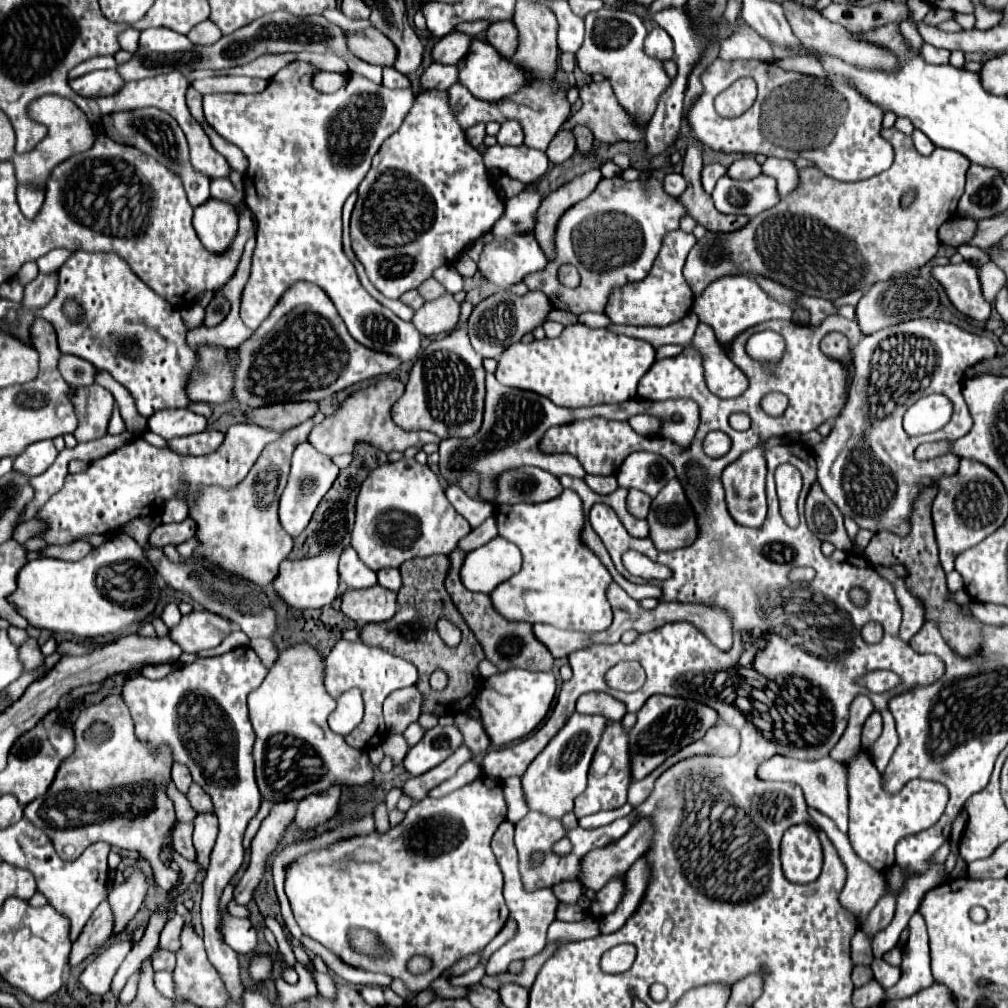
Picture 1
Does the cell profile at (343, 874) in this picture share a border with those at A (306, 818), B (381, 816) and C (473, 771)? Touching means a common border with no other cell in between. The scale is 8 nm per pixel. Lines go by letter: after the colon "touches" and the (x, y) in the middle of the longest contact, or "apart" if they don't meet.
A: apart
B: touches (382, 832)
C: touches (456, 789)

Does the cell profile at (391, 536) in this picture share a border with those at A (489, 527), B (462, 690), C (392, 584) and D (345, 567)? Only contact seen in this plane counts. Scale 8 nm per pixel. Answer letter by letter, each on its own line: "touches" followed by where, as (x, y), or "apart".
A: touches (462, 538)
B: touches (422, 557)
C: touches (387, 567)
D: touches (361, 560)

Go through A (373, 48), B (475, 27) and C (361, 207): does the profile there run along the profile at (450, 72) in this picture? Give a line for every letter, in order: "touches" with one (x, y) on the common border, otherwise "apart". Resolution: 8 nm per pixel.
A: apart
B: apart
C: touches (435, 89)

